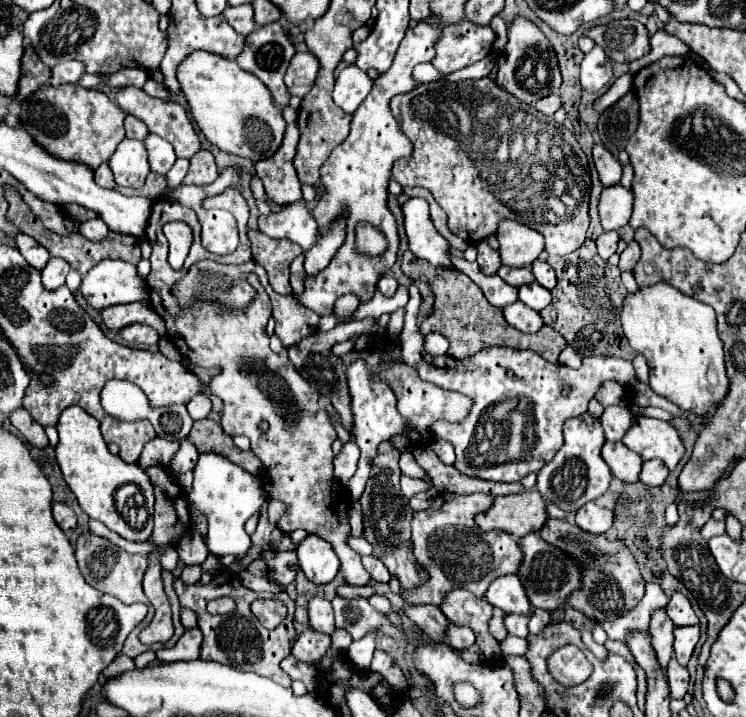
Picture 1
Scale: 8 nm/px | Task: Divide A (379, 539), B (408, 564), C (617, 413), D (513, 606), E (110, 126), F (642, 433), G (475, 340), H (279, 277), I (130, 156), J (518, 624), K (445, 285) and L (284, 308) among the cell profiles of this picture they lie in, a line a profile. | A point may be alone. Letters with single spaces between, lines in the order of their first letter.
A B
C
D
E
F
G K
H
I
J
L

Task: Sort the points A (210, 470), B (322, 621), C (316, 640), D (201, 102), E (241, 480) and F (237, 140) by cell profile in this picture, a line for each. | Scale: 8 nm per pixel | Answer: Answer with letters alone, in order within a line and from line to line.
A E
B
C
D F

